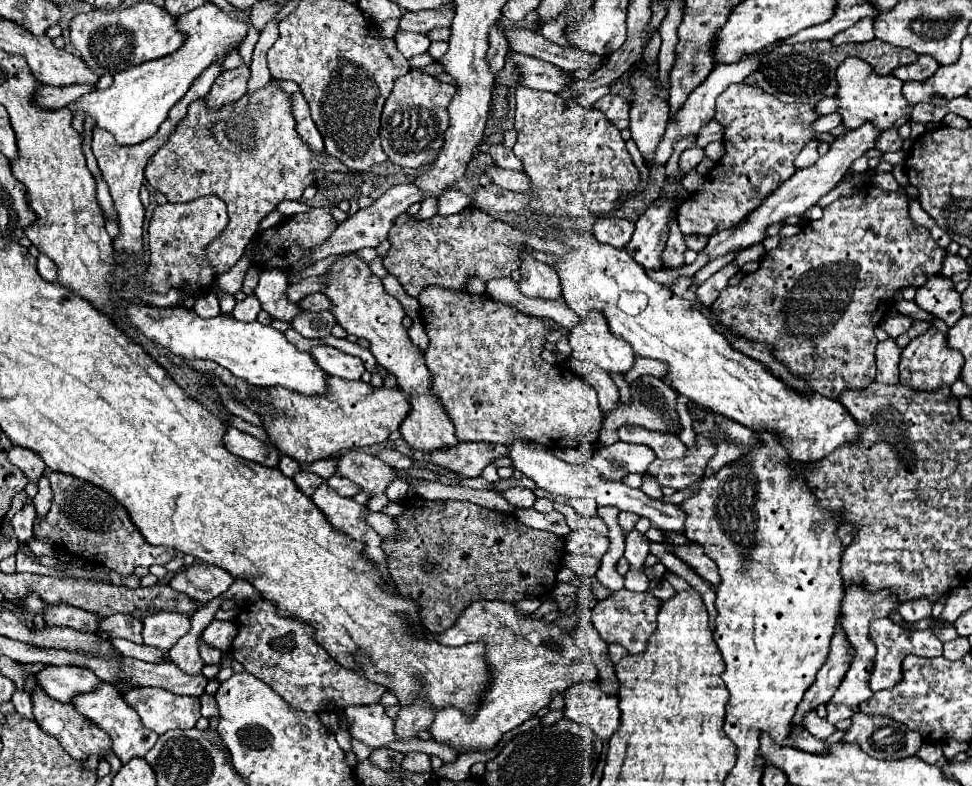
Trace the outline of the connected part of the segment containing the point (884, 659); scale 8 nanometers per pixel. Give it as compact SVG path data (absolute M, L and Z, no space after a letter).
M888 617L884 619L874 619L870 625L870 637L874 645L878 647L876 659L874 659L874 669L870 673L870 689L872 691L882 691L890 689L902 679L902 661L906 655L918 655L918 657L938 657L942 655L942 641L928 629L928 631L906 631L892 623Z

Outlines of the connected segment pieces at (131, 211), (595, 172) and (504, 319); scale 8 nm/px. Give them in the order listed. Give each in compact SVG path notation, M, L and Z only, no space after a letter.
M216 61L214 65L210 65L206 69L206 73L202 73L202 77L198 77L198 81L194 81L190 93L186 93L186 97L172 109L172 119L166 119L160 129L156 131L154 137L138 143L138 145L130 145L130 147L122 147L114 141L114 137L110 133L106 133L104 129L98 129L94 127L92 129L92 153L98 161L98 167L102 171L102 177L104 181L108 183L110 187L110 195L114 199L114 209L118 213L118 225L120 225L120 235L116 237L114 241L114 247L118 251L128 251L128 253L134 253L134 255L142 255L142 221L144 221L144 207L140 203L140 197L138 197L138 191L144 183L144 167L148 165L148 161L152 159L152 155L168 141L168 137L172 135L172 131L176 129L176 125L186 117L186 107L198 99L198 97L206 97L206 93L210 91L214 79L222 73L222 61Z
M518 87L514 129L518 131L518 139L512 151L522 161L526 175L530 175L532 179L532 193L514 193L501 189L493 183L486 187L480 186L473 197L473 203L488 213L519 212L525 208L530 211L540 211L544 215L558 215L558 217L572 217L572 219L586 217L591 213L610 215L616 209L618 197L628 191L634 191L640 183L638 169L634 167L632 157L626 151L620 131L598 109L584 109L574 99L562 99L560 95L554 93Z
M426 287L420 297L420 317L426 325L426 333L430 337L430 347L426 349L426 365L430 369L432 375L432 389L434 395L438 395L440 403L446 407L446 413L452 417L454 427L456 427L456 435L460 441L488 441L488 443L504 443L508 445L510 441L516 439L524 439L524 441L534 441L540 445L546 445L550 449L566 449L566 447L578 447L582 443L596 443L598 435L602 431L602 411L598 407L598 399L596 399L596 389L580 375L572 373L568 367L566 371L558 365L550 365L546 361L540 359L542 353L542 345L546 343L546 331L550 331L550 327L544 325L542 319L538 317L530 317L526 313L516 311L510 305L502 305L486 295L470 295L468 291L450 291L450 289L442 289L442 287Z

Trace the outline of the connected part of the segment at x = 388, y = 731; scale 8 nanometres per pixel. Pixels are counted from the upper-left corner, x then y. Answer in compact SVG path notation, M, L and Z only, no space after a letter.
M380 703L346 707L346 717L350 723L350 735L368 743L372 749L380 749L386 743L396 741L394 721L386 715Z

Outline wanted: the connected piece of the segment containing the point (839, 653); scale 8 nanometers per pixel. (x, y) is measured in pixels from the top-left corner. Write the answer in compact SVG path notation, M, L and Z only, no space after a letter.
M840 625L836 627L836 633L832 637L830 643L830 655L828 661L824 663L824 667L818 673L818 679L814 681L814 685L806 691L802 703L796 709L796 715L792 719L792 723L796 727L802 727L802 719L806 713L814 711L818 705L828 703L830 697L834 695L834 691L838 689L842 677L846 675L846 669L850 667L852 661L852 653L854 649L850 649L850 645L846 643L846 635L842 633Z

